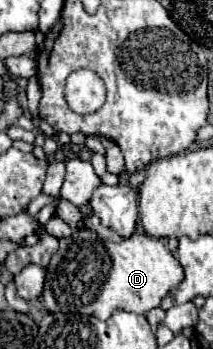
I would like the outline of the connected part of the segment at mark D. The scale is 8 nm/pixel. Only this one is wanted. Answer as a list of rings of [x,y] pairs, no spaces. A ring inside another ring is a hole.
[[[81,229],[67,239],[59,239],[59,249],[51,257],[47,265],[45,289],[43,289],[43,309],[49,313],[83,313],[93,315],[101,321],[109,319],[117,309],[131,311],[131,313],[147,313],[159,307],[161,299],[175,289],[183,281],[183,267],[179,261],[169,253],[161,239],[153,239],[145,233],[133,233],[131,237],[123,239],[121,243],[113,243],[101,239],[95,231]]]

